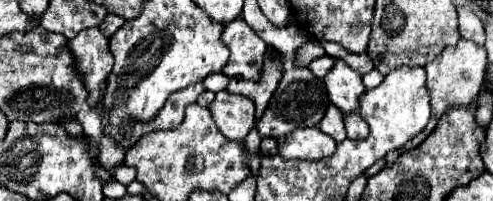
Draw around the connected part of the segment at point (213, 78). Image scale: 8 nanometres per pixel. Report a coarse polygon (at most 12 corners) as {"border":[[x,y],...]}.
{"border":[[210,73],[206,81],[208,91],[218,93],[226,89],[230,77],[224,73]]}

